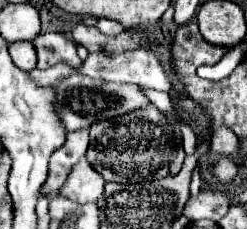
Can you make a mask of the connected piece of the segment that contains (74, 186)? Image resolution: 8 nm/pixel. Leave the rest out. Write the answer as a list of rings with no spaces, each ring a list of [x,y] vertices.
[[[82,158],[72,172],[68,174],[66,184],[60,188],[60,194],[74,202],[96,202],[98,196],[104,192],[104,180],[102,176],[90,166],[86,158]]]

